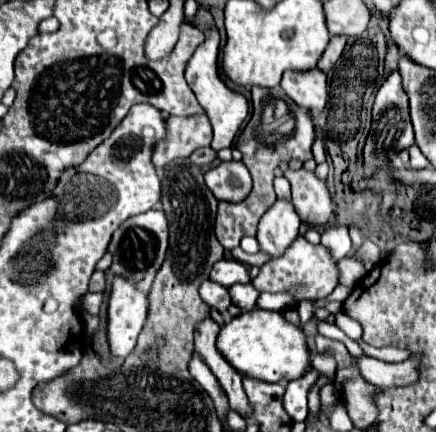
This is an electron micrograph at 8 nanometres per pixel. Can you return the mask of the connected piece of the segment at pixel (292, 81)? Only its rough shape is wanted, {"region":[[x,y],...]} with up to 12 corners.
{"region":[[286,70],[280,88],[306,110],[328,102],[326,72]]}

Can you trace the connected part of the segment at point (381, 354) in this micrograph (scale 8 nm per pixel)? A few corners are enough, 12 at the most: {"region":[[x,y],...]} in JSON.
{"region":[[358,342],[366,356],[384,362],[402,362],[410,358],[406,348],[374,348]]}

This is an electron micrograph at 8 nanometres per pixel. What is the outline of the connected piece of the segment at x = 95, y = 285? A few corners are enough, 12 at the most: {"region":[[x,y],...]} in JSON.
{"region":[[96,270],[90,278],[90,292],[104,292],[106,274]]}

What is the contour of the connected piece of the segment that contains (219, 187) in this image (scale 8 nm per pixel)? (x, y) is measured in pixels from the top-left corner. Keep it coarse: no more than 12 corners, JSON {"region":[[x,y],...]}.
{"region":[[222,162],[204,174],[218,200],[240,202],[252,190],[242,162]]}

